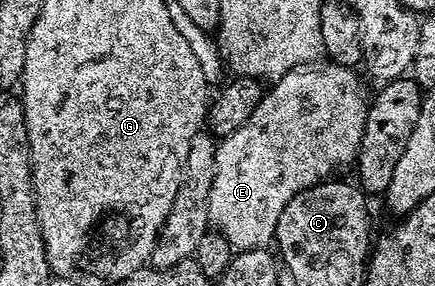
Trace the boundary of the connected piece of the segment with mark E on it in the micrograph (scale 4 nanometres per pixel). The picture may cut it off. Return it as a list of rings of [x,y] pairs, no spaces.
[[[302,63],[297,67],[286,69],[285,72],[273,82],[275,85],[272,86],[271,89],[267,88],[262,96],[254,102],[254,108],[251,109],[250,113],[227,132],[230,134],[228,134],[223,141],[219,140],[217,142],[212,160],[212,172],[208,177],[210,190],[206,193],[206,213],[210,216],[209,224],[217,229],[219,233],[222,233],[231,246],[238,245],[234,247],[237,247],[239,250],[257,246],[259,242],[261,242],[258,240],[260,240],[265,233],[267,236],[268,217],[266,221],[266,212],[270,209],[270,200],[273,199],[274,192],[276,192],[285,181],[290,181],[293,177],[306,176],[310,176],[310,179],[322,179],[327,175],[333,174],[330,172],[333,171],[334,165],[340,164],[341,161],[353,162],[355,160],[358,152],[358,143],[362,138],[362,119],[364,116],[364,97],[362,101],[362,93],[358,90],[358,77],[354,74],[355,70],[353,68],[344,65],[337,65],[335,63],[325,63],[326,65],[314,64],[318,63]]]

